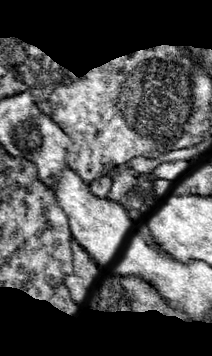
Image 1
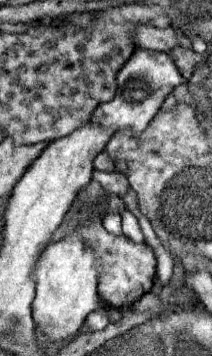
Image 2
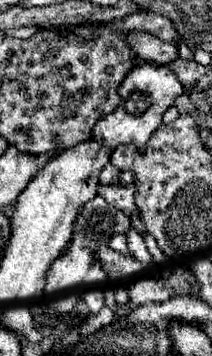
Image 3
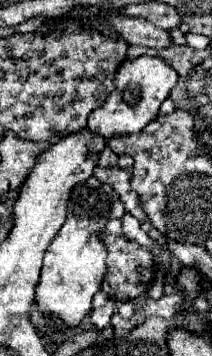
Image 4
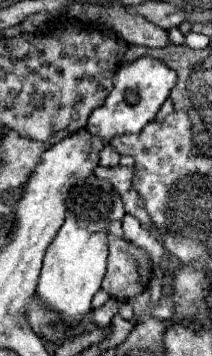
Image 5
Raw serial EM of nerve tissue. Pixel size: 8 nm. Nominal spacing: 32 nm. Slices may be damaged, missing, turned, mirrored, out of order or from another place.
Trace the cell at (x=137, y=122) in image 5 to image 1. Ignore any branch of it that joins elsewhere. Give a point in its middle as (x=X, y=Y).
(x=15, y=120)

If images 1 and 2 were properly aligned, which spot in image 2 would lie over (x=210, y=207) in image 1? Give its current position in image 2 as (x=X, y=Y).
(x=87, y=297)

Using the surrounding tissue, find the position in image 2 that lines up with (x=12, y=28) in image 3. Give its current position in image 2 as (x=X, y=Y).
(x=11, y=23)

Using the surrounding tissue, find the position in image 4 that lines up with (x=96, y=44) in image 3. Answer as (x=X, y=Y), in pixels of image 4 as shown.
(x=93, y=32)

